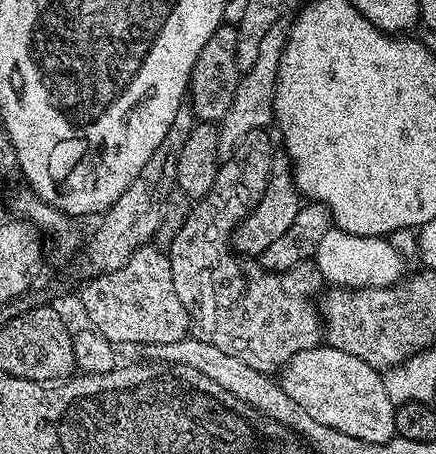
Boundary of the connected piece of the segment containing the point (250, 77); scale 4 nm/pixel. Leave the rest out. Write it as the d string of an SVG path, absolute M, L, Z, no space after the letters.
M279 21L276 25L272 25L272 29L268 29L268 33L264 33L256 62L239 78L238 88L234 94L234 103L228 109L226 116L217 124L219 160L232 157L232 153L240 145L240 141L244 141L244 136L252 133L252 129L266 129L274 123L274 104L268 101L267 93L272 93L276 89L278 66L286 44L287 30L285 22Z

